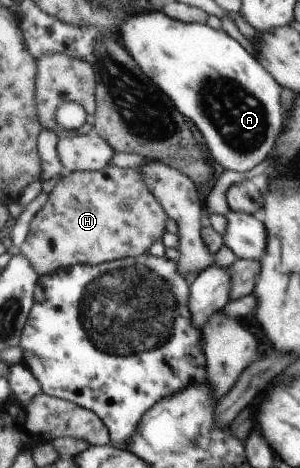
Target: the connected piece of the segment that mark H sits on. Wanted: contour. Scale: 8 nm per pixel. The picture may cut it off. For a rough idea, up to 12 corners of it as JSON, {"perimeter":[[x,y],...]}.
{"perimeter":[[139,166],[60,176],[18,248],[37,275],[147,254]]}

